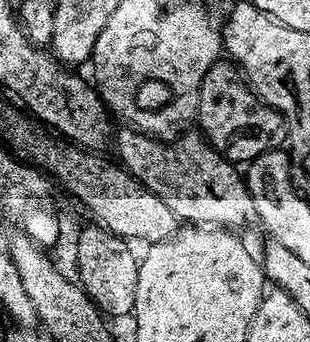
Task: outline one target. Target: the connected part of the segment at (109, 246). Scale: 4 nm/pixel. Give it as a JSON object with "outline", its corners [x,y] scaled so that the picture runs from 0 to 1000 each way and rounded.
{"outline":[[[316,655],[290,658],[258,678],[242,708],[242,754],[255,763],[248,822],[335,924],[368,933],[394,918],[419,921],[435,904],[448,754],[410,722],[419,719],[413,699],[381,696]]]}

